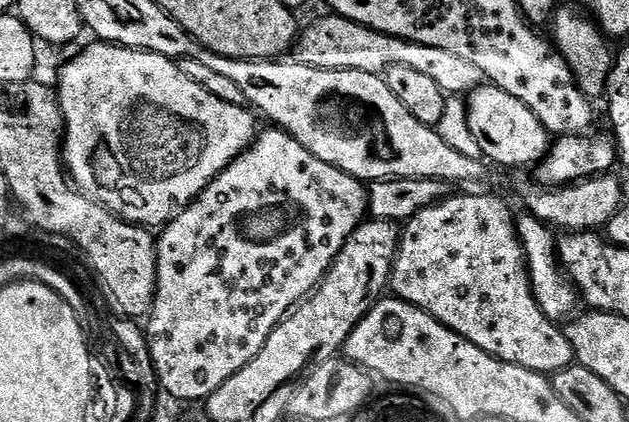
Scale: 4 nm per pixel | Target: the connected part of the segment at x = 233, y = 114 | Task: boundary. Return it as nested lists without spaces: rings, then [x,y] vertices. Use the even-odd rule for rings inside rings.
[[[93,44],[63,67],[56,84],[64,126],[60,152],[65,172],[82,196],[117,213],[123,221],[143,227],[165,226],[251,145],[256,136],[255,114],[246,105],[216,99],[204,87],[192,83],[181,64],[169,57],[143,49],[125,49],[123,45]]]

